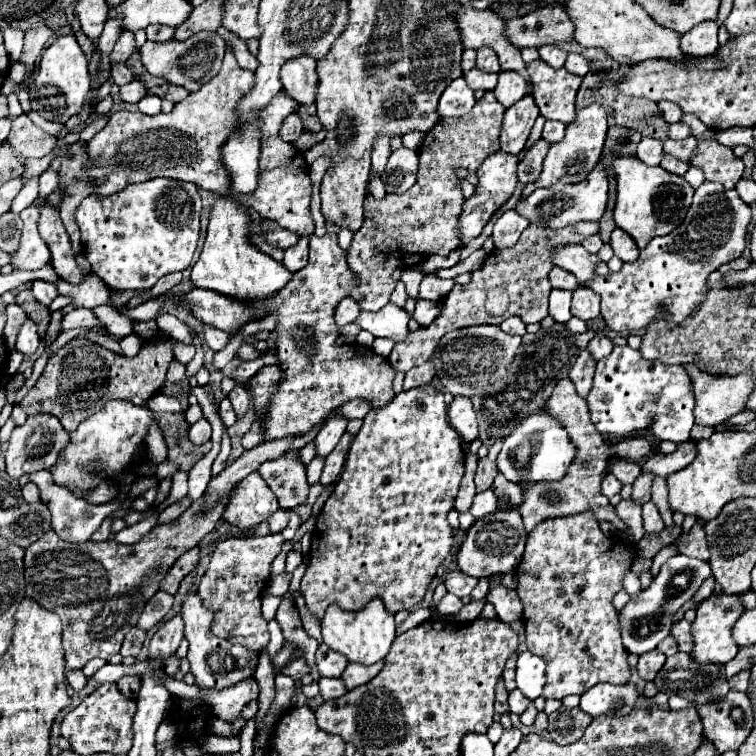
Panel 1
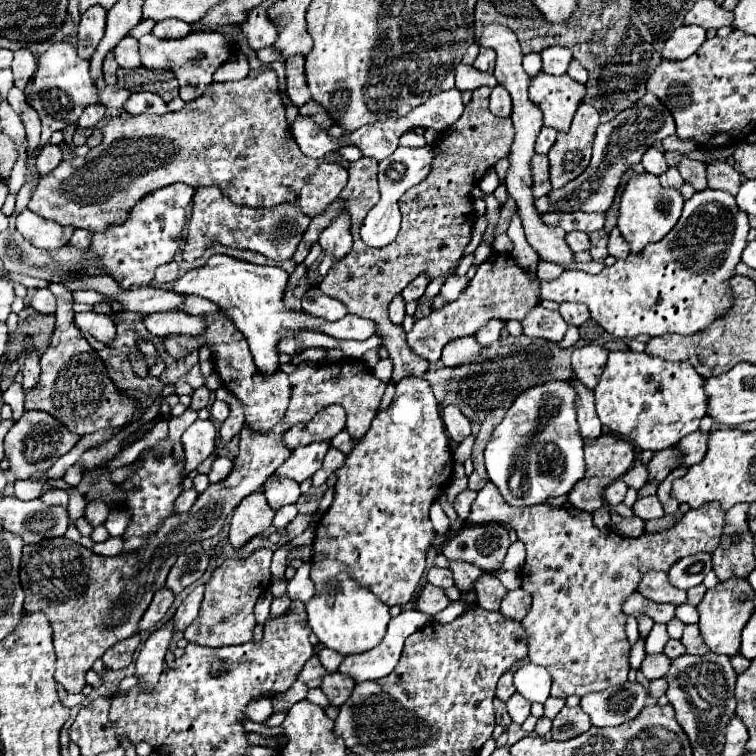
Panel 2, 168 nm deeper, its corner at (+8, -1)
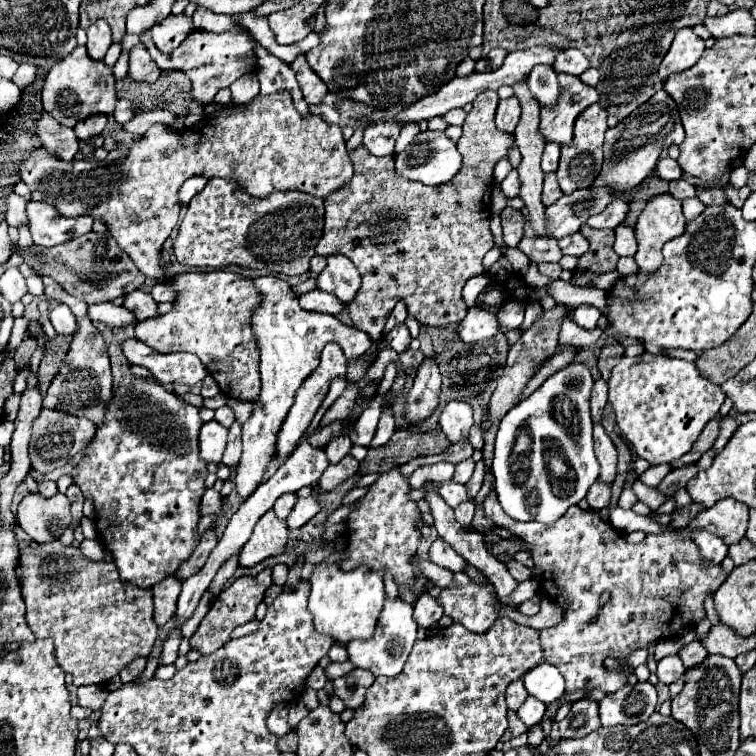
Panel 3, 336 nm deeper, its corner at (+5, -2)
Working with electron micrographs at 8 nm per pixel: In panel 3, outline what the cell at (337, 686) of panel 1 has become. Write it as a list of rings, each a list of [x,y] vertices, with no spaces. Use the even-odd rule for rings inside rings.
[[[355,668],[351,674],[341,676],[337,680],[333,680],[335,686],[335,696],[339,696],[347,708],[357,710],[363,700],[365,700],[365,692],[369,690],[369,686],[375,682],[375,676],[367,670]]]

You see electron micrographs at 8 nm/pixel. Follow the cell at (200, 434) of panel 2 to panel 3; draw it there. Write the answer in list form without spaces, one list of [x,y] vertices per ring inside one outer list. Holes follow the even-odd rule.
[[[205,422],[199,434],[199,456],[205,462],[221,462],[223,450],[227,446],[227,428],[219,422]]]

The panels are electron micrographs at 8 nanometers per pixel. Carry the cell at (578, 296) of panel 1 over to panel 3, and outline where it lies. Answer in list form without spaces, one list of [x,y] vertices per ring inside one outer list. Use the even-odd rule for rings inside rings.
[[[583,304],[579,308],[575,308],[575,314],[573,314],[573,320],[577,326],[585,328],[585,330],[593,330],[597,326],[597,320],[599,320],[601,312],[595,308],[595,306],[589,306],[589,304]]]

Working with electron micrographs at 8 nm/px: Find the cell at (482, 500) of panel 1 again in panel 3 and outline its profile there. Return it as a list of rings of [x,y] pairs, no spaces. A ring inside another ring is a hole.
[[[449,480],[449,482],[443,482],[439,486],[439,494],[441,498],[451,506],[451,508],[457,508],[461,502],[467,500],[467,490],[463,484],[455,482],[455,480]]]

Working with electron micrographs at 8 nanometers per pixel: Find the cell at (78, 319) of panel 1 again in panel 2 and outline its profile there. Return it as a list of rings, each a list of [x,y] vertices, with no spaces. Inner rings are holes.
[[[86,311],[86,313],[76,313],[74,321],[76,321],[76,327],[80,331],[88,331],[94,339],[102,341],[104,345],[110,345],[114,341],[116,327],[114,327],[114,321],[108,315]]]

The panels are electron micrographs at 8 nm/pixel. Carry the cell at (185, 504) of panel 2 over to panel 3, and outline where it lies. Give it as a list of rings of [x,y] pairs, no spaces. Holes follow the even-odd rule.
[[[209,488],[205,492],[203,500],[201,500],[201,514],[203,516],[207,516],[207,514],[219,514],[221,506],[223,506],[223,496],[217,490]]]

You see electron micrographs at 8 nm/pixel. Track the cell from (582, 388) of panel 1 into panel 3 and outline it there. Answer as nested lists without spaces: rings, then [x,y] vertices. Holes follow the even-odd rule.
[[[595,424],[593,438],[595,438],[595,454],[601,464],[599,480],[605,484],[613,484],[613,480],[617,476],[617,450],[601,424]]]

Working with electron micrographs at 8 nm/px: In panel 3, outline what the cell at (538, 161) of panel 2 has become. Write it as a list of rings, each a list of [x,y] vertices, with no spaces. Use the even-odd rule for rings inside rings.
[[[555,174],[545,176],[545,182],[543,182],[543,196],[541,196],[543,204],[545,204],[545,206],[551,206],[551,204],[555,204],[561,196],[563,196],[563,192],[561,192],[561,188],[559,188],[559,184],[557,184]]]

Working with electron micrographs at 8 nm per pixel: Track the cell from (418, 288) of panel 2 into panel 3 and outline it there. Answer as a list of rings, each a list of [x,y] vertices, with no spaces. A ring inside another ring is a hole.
[[[399,302],[397,306],[395,306],[395,310],[393,310],[393,314],[389,316],[389,320],[387,320],[387,324],[385,324],[385,328],[395,328],[397,324],[403,324],[405,322],[405,318],[407,318],[407,310],[405,310],[405,304],[403,302]]]

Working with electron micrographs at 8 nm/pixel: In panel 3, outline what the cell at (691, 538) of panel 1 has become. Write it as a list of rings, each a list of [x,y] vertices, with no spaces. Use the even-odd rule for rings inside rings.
[[[491,492],[491,496],[485,500],[485,514],[493,518],[497,526],[503,526],[511,532],[515,532],[523,542],[527,542],[529,552],[533,556],[535,566],[543,572],[541,574],[541,588],[547,592],[549,598],[553,598],[563,608],[563,622],[555,628],[541,630],[541,644],[545,652],[545,660],[559,668],[559,672],[565,678],[567,690],[593,690],[603,688],[607,694],[617,692],[625,682],[627,676],[621,672],[611,672],[603,666],[603,660],[607,656],[617,658],[619,662],[629,656],[635,648],[647,648],[649,644],[657,642],[659,638],[673,638],[683,628],[697,626],[701,620],[705,620],[705,598],[713,596],[717,588],[727,580],[727,572],[721,564],[707,564],[707,560],[701,558],[699,546],[693,542],[691,532],[695,530],[711,530],[727,544],[739,542],[747,532],[747,520],[749,520],[749,506],[725,498],[719,504],[703,510],[687,528],[677,532],[663,532],[663,534],[647,534],[643,542],[629,544],[625,536],[615,530],[609,522],[605,522],[595,510],[581,510],[579,506],[571,506],[565,516],[561,516],[555,524],[539,524],[539,522],[515,522],[511,520],[499,500],[497,494]]]

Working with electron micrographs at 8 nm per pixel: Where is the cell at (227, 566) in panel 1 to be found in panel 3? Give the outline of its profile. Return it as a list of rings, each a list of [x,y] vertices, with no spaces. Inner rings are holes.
[[[269,568],[263,570],[263,572],[261,572],[259,576],[255,576],[255,578],[243,576],[243,578],[235,580],[225,592],[221,592],[221,594],[217,596],[217,600],[215,600],[213,606],[211,606],[211,610],[209,610],[207,616],[201,620],[197,632],[189,638],[189,640],[191,640],[191,648],[193,648],[193,650],[199,650],[201,654],[213,654],[215,650],[219,650],[219,648],[229,640],[231,632],[233,632],[237,626],[241,626],[241,624],[245,624],[245,622],[249,622],[249,620],[255,618],[257,604],[263,600],[263,594],[265,594],[265,590],[267,590],[271,584],[273,584],[273,582],[271,582],[271,570],[269,570]]]

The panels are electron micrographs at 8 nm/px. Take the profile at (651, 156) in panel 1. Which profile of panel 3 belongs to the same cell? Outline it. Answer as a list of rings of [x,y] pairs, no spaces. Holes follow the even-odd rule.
[[[661,158],[659,164],[657,164],[657,172],[663,180],[671,182],[671,180],[679,180],[683,176],[683,170],[679,168],[679,164],[671,158]]]

